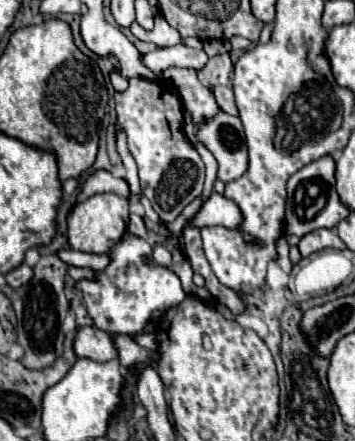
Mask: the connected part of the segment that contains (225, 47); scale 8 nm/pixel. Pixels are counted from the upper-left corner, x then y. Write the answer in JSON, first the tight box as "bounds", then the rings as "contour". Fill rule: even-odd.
{"bounds":[203,41,231,57],"contour":[[[205,41],[203,43],[203,49],[209,57],[215,57],[215,55],[223,55],[223,53],[229,53],[231,51],[231,43],[229,41]]]}

